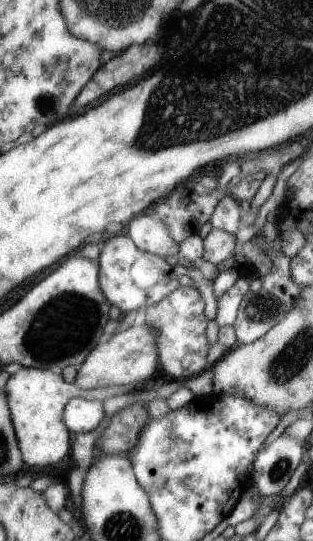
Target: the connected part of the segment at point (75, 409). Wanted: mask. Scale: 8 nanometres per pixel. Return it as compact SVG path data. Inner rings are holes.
M74 397L69 400L63 412L65 425L75 436L80 433L89 433L102 422L106 414L104 413L103 403L98 399L89 400Z

